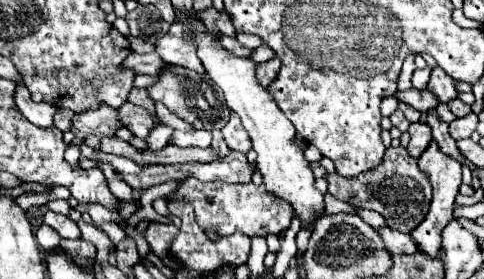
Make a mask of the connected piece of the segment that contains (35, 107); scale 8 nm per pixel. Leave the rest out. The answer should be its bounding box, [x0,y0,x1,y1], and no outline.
[16,85,56,127]

